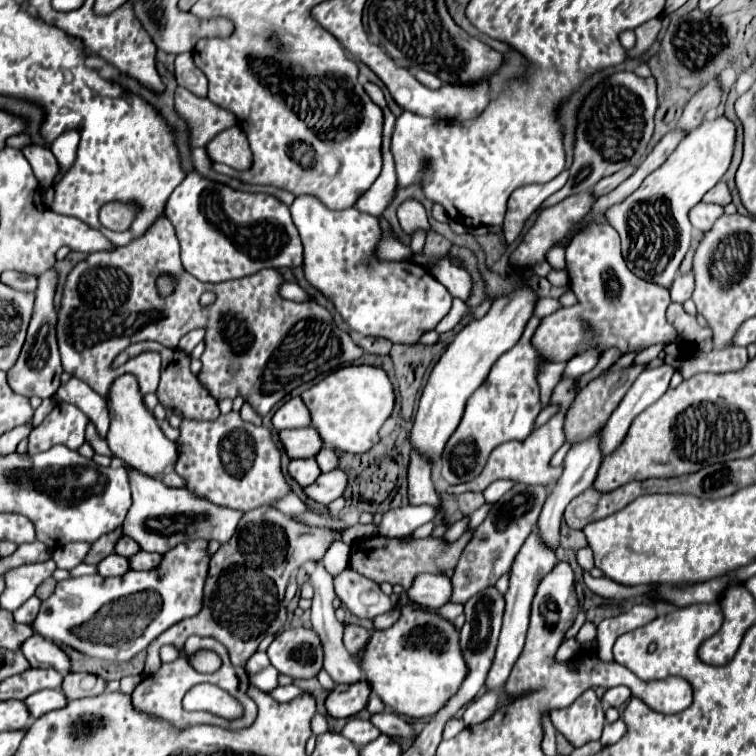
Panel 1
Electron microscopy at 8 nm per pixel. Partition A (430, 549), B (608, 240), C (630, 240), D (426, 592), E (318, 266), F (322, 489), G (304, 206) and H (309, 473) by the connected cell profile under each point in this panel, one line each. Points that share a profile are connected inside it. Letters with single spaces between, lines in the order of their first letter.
A
B
C
D
E G
F
H

